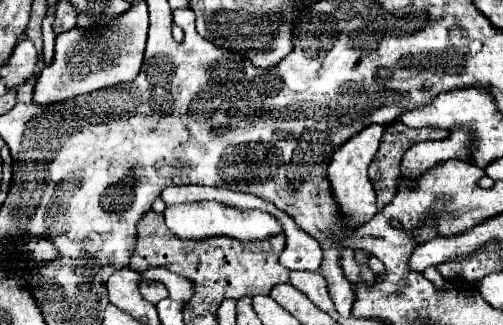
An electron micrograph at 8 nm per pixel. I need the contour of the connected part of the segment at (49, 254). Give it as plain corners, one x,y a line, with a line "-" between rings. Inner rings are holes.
31,239
29,245
25,245
27,253
31,253
35,259
41,259
41,261
49,261
53,257
57,257
57,249
51,247
49,241
43,241
43,239

